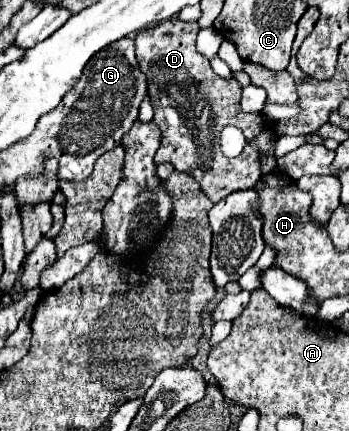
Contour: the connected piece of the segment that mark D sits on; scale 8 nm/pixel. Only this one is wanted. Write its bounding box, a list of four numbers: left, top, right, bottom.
[135,16,265,202]

